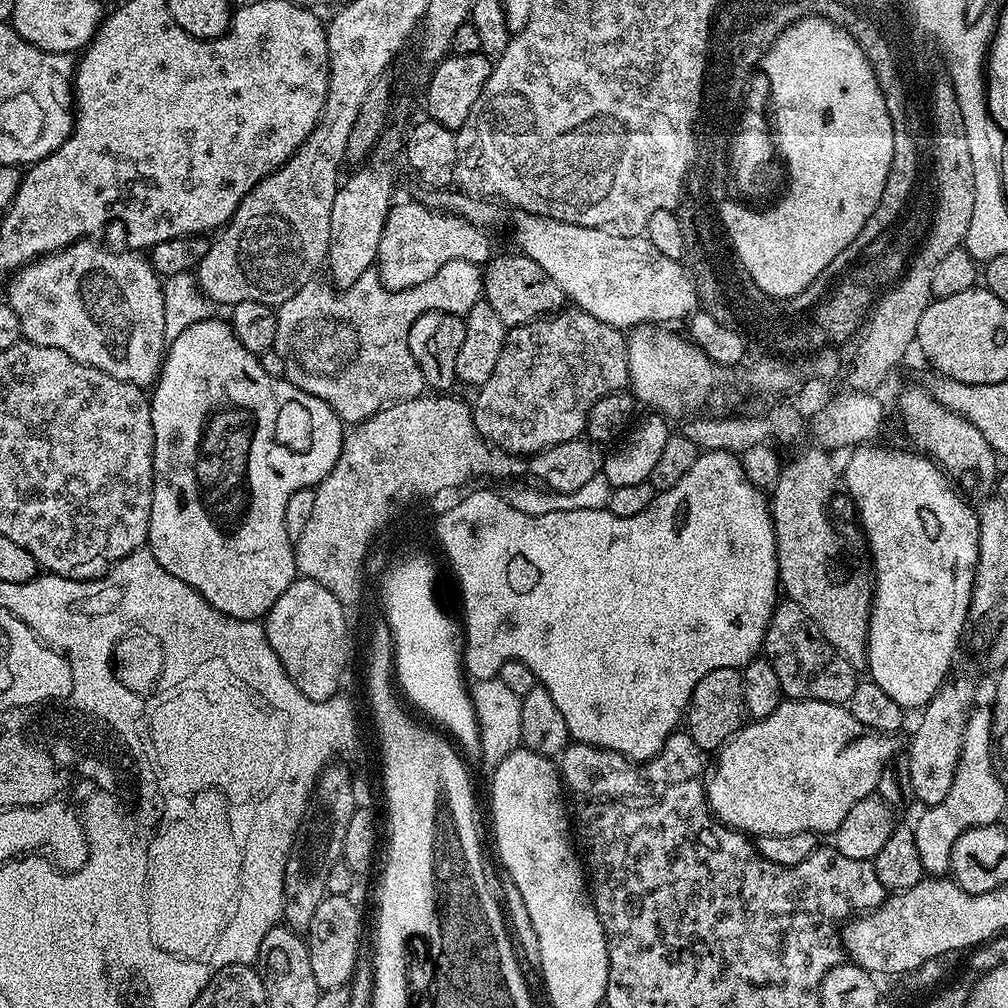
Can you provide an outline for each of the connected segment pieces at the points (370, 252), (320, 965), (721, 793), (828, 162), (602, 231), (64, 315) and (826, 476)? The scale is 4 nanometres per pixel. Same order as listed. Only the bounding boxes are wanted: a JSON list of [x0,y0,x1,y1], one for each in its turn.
[[326,160,396,290],[306,896,364,990],[706,698,897,838],[719,15,894,300],[512,211,697,330],[6,238,169,389],[770,446,872,670]]

